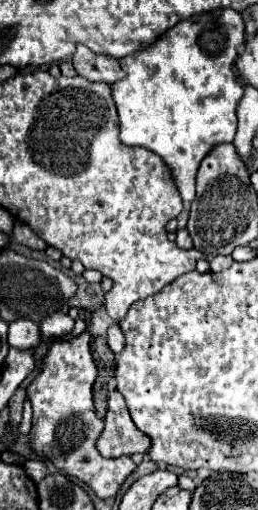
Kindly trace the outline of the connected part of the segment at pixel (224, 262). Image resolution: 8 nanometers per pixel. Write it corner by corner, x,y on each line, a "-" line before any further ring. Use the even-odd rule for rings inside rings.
217,255
209,260
210,270
213,272
221,272
232,265
233,259
229,256

